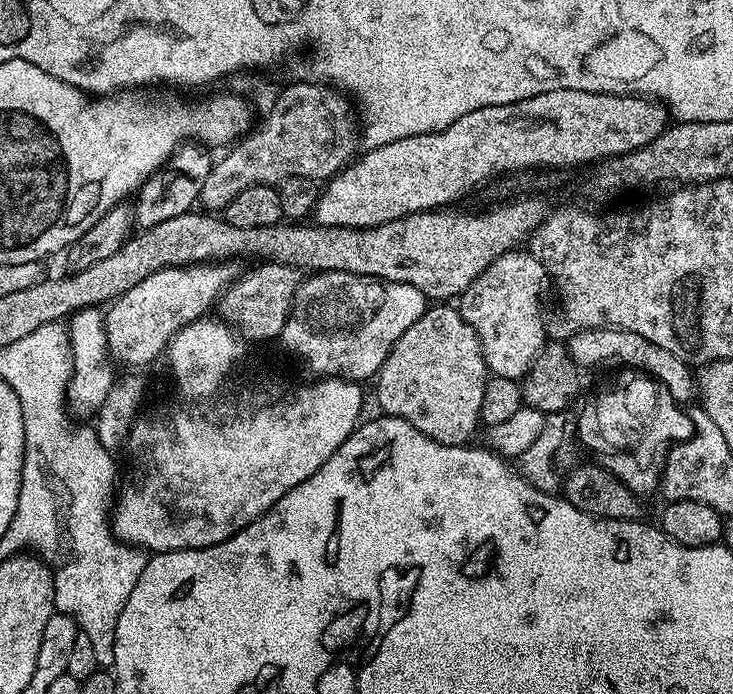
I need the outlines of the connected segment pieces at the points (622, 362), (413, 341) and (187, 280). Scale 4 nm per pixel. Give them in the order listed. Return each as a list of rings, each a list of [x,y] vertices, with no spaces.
[[[586,328],[573,333],[572,337],[567,338],[566,345],[577,369],[632,368],[647,373],[665,393],[668,391],[676,400],[688,400],[692,395],[694,397],[697,395],[698,380],[694,372],[691,372],[693,369],[680,357],[670,354],[670,350],[662,350],[662,346],[646,342],[642,334],[634,334],[621,328]]]
[[[432,306],[424,311],[422,318],[394,342],[386,362],[382,362],[375,377],[376,400],[380,403],[379,411],[389,416],[397,416],[410,426],[414,426],[422,434],[426,434],[439,444],[467,445],[472,431],[480,424],[482,410],[482,394],[486,394],[486,382],[490,373],[484,355],[480,349],[480,339],[464,320],[463,311],[456,312],[452,306]]]
[[[232,262],[186,264],[181,268],[163,268],[138,286],[126,290],[111,301],[104,317],[108,351],[113,361],[124,364],[148,364],[165,355],[168,341],[190,322],[209,315],[208,307],[219,301],[223,291],[237,279]]]

